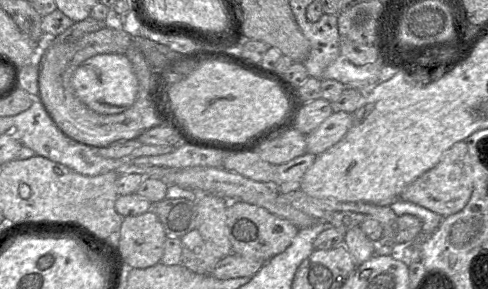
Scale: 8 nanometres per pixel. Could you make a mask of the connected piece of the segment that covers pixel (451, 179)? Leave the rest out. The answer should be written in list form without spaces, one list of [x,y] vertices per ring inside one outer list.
[[[459,141],[443,154],[436,166],[406,186],[399,199],[422,206],[442,217],[448,217],[466,206],[472,191],[472,159],[466,142]]]

